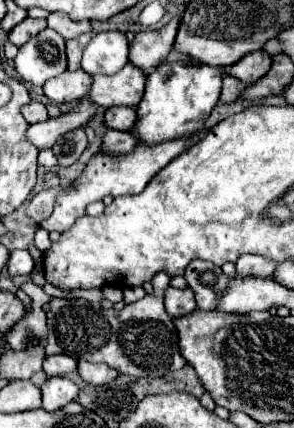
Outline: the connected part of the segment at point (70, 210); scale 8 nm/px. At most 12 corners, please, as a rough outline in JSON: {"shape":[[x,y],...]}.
{"shape":[[194,135],[130,155],[94,155],[76,187],[56,199],[42,221],[68,231],[92,201],[140,193]]}

